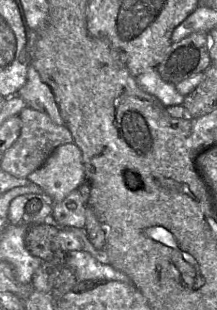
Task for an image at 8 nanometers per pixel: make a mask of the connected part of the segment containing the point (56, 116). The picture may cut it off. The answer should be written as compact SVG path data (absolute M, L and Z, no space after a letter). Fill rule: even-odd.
M32 64L28 67L27 81L17 94L26 105L45 113L57 125L64 125L51 88L42 81Z

